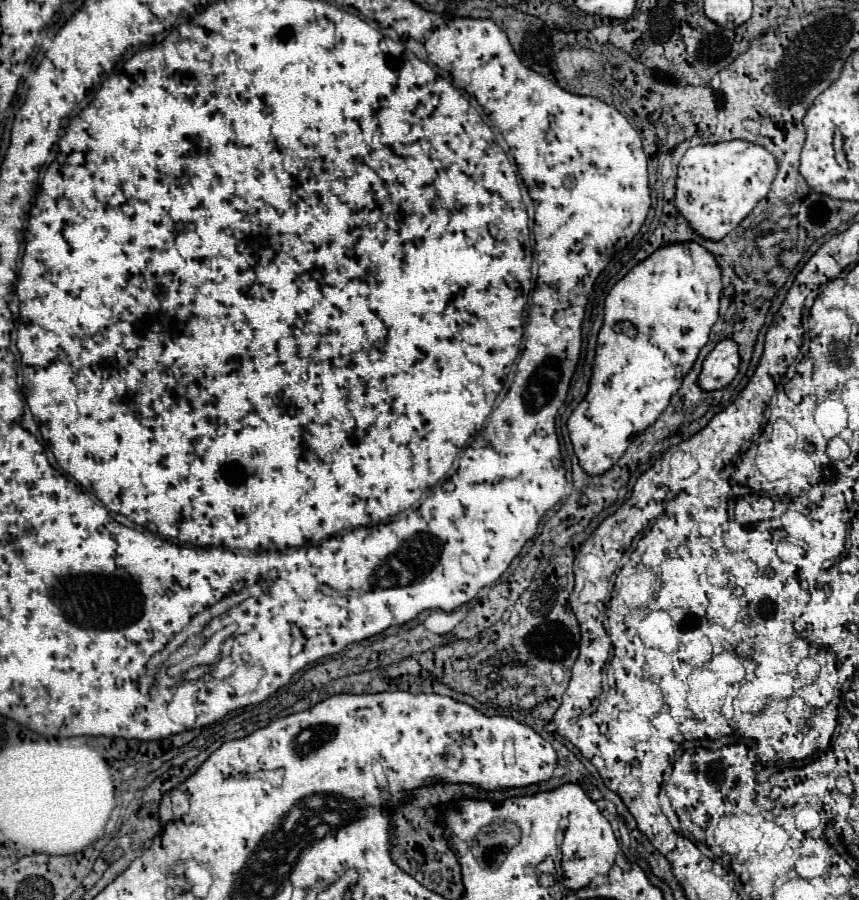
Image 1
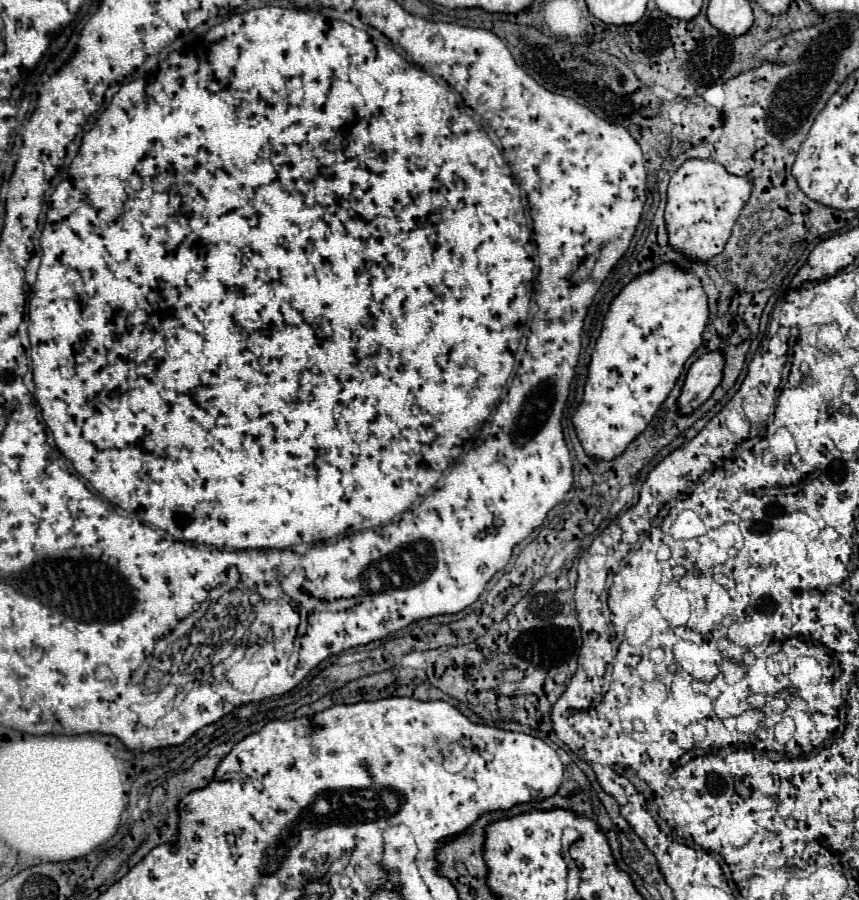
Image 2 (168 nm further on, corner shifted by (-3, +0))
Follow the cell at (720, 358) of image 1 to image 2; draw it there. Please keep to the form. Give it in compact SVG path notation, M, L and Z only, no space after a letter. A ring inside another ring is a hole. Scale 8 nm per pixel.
M707 352L701 358L697 358L687 370L681 396L677 398L679 414L691 414L695 408L699 408L721 384L721 372L721 352Z

